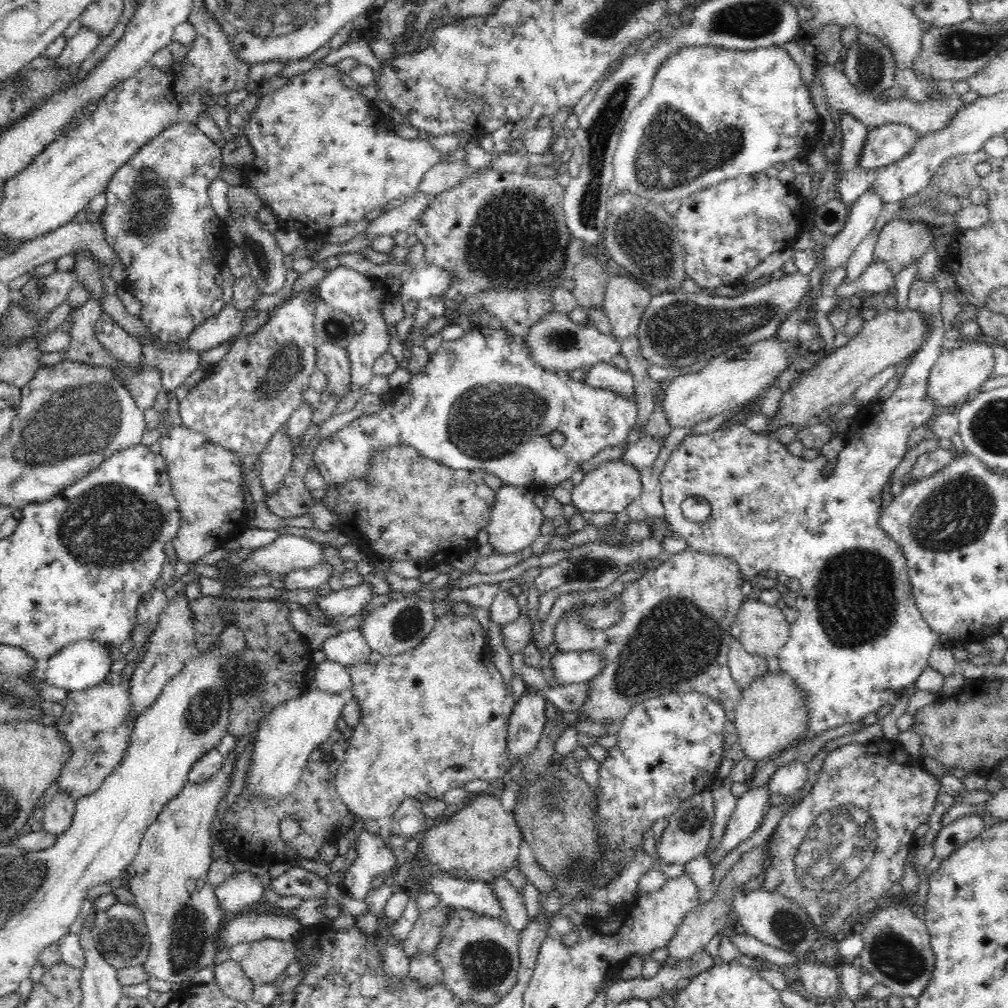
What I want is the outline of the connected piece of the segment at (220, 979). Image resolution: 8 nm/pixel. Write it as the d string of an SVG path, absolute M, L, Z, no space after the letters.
M230 959L215 966L213 970L215 982L225 996L241 1003L252 1000L255 986L248 979L238 962Z

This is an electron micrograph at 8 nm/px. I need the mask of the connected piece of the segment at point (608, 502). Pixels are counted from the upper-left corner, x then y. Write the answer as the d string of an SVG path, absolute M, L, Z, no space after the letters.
M622 460L610 461L600 464L597 470L585 474L581 484L574 487L572 492L572 503L577 511L592 515L593 513L607 512L620 514L626 511L627 506L642 494L642 480L640 472L630 464Z

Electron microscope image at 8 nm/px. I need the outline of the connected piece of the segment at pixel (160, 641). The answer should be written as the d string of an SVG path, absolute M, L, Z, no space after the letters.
M184 591L169 600L164 612L161 612L159 623L153 630L149 640L146 654L137 664L135 671L130 676L130 701L133 705L133 718L138 718L154 704L157 696L164 690L169 680L172 680L189 663L196 654L195 626L192 620L190 603Z

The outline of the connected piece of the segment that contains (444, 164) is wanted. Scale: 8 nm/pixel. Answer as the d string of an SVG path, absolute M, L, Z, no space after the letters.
M462 160L440 161L430 168L418 184L418 192L440 194L456 186L468 174L468 164Z

